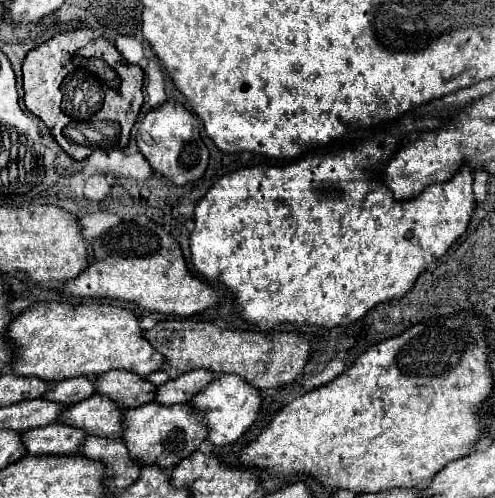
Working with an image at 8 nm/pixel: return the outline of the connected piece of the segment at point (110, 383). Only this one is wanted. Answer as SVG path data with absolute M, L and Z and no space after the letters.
M107 371L95 381L97 393L111 397L121 407L139 407L155 399L155 385L133 371Z

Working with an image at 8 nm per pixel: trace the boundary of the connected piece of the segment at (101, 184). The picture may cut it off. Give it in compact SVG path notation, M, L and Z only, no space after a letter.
M91 175L87 181L85 181L85 199L95 199L95 201L101 201L107 197L111 185L105 181L105 177L101 175Z

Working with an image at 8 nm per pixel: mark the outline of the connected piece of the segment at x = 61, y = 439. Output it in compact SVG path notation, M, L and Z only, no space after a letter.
M51 423L31 429L23 435L23 443L31 455L75 455L87 433L67 423Z

